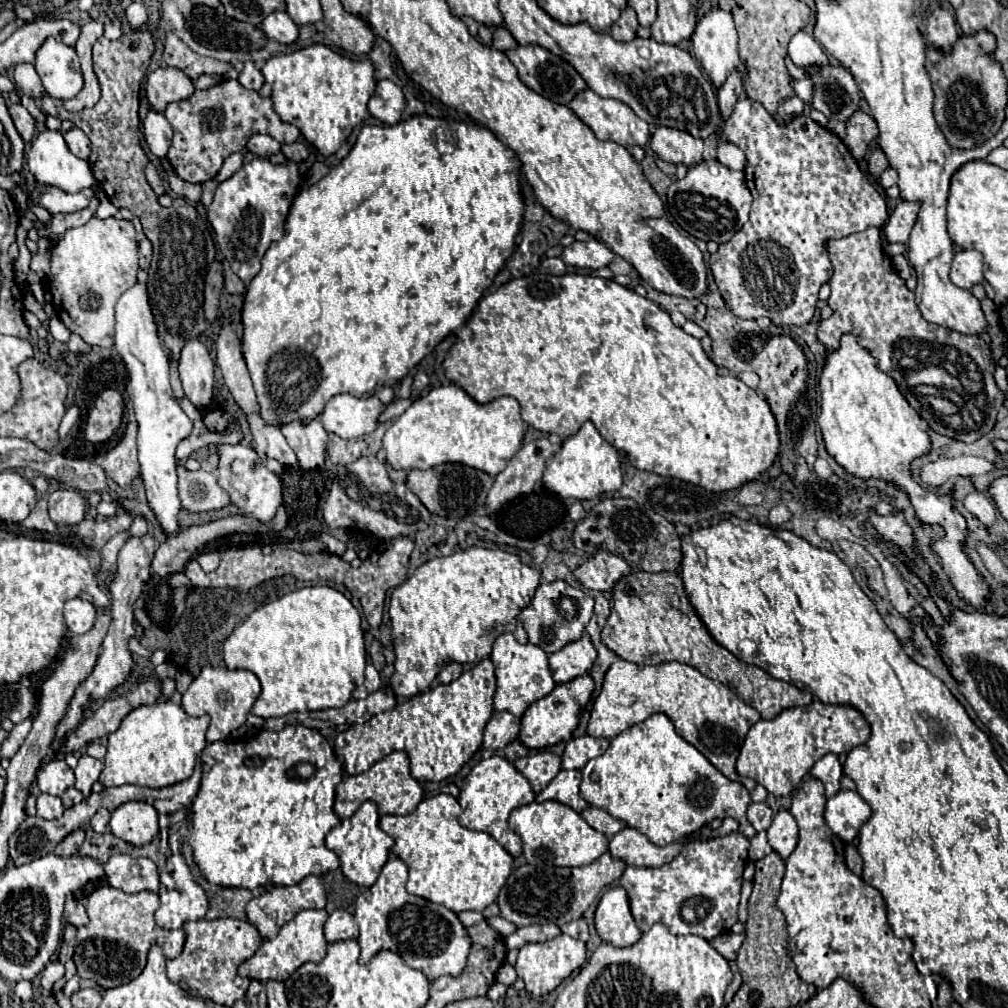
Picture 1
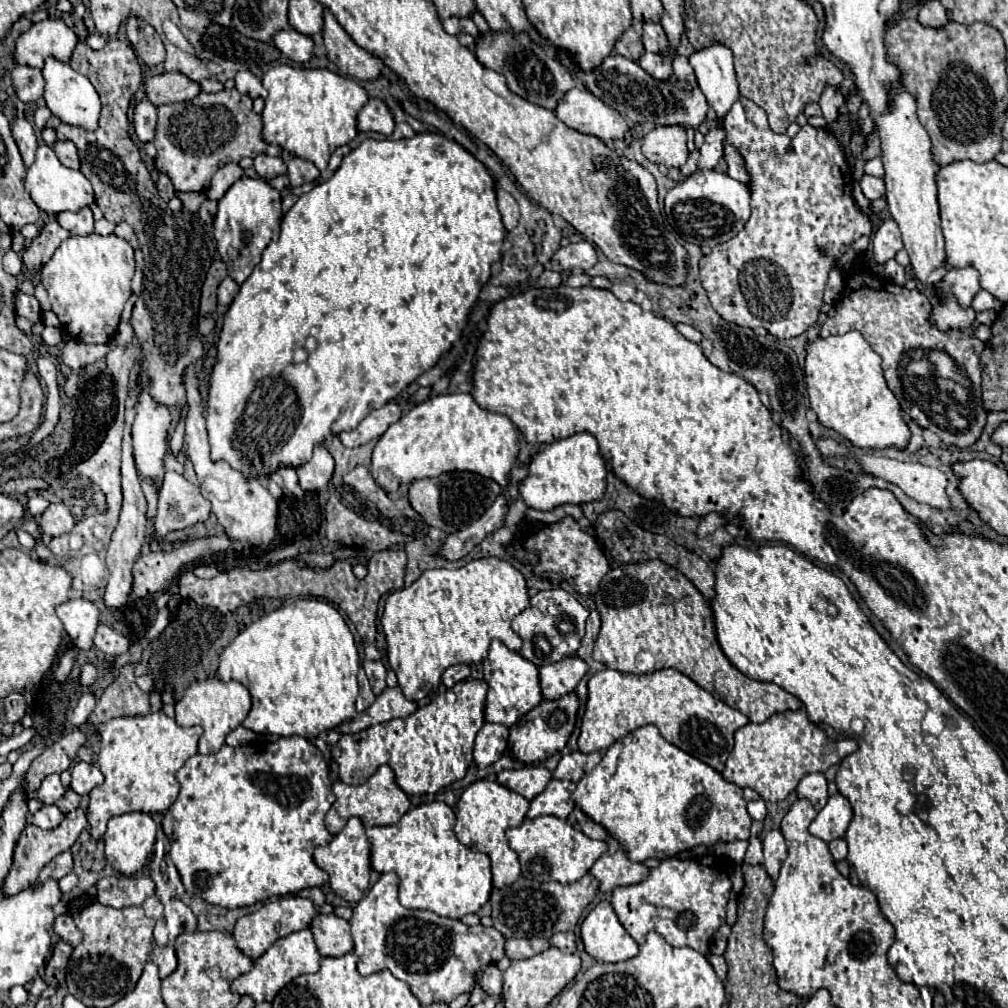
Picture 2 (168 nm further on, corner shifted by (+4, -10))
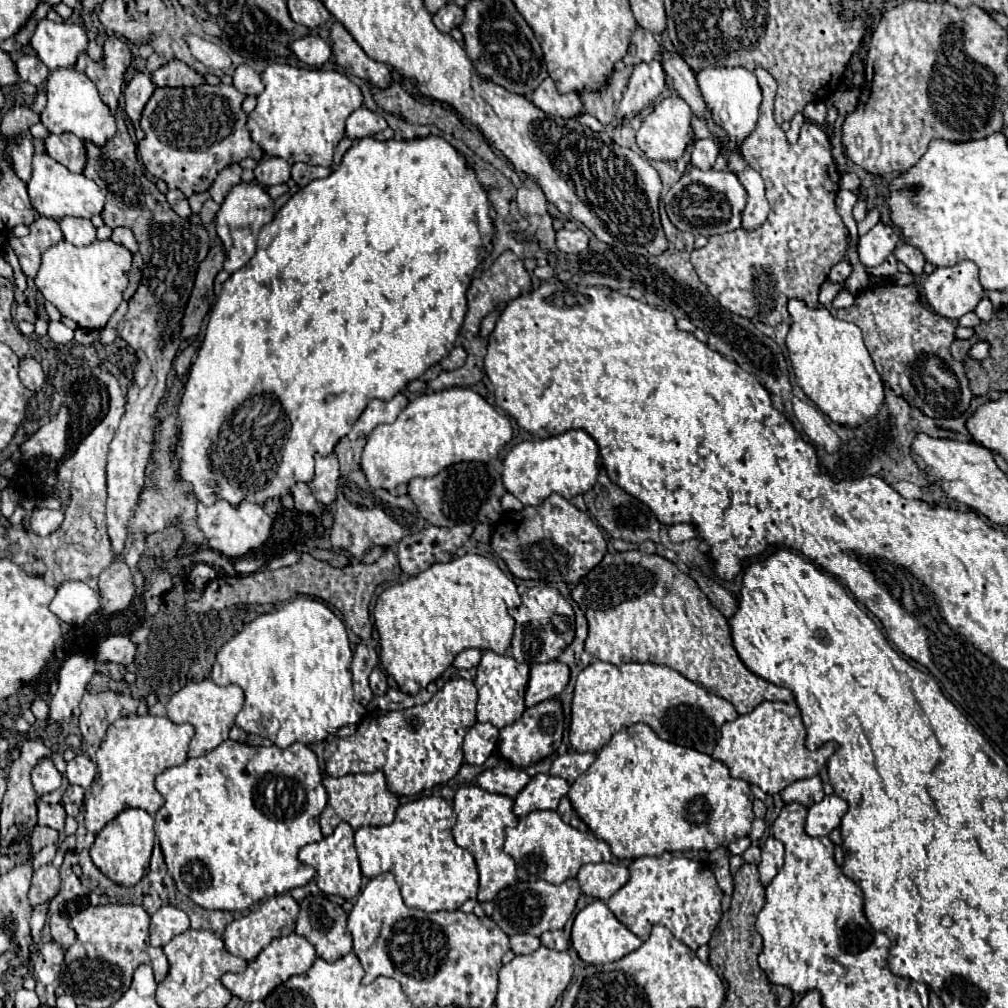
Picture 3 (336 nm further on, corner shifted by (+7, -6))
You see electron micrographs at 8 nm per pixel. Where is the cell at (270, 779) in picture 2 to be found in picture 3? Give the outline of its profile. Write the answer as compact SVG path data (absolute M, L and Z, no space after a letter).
M224 741L222 745L218 745L214 751L202 755L202 757L188 757L186 763L178 765L178 767L170 767L164 773L160 773L156 777L156 789L160 791L160 795L166 799L166 803L160 807L160 811L156 813L156 837L160 841L164 859L166 859L166 867L170 871L170 875L176 881L176 887L180 893L184 893L186 897L190 897L194 903L198 903L200 907L206 909L222 909L222 911L244 911L256 903L260 903L266 897L274 897L276 893L286 893L294 887L302 887L308 881L314 879L316 871L314 867L308 867L304 863L300 863L298 859L298 851L314 841L322 841L324 835L320 831L320 813L328 803L328 793L322 785L322 775L320 775L320 767L318 767L318 759L316 753L304 745L304 743L294 743L286 749L270 745L270 747L262 747L262 745L246 745L246 743L236 743L236 741Z

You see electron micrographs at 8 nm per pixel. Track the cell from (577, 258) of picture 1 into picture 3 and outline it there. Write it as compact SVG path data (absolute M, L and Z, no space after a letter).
M560 229L556 233L556 245L560 251L564 253L580 253L588 247L588 237L584 231L566 231L566 229Z

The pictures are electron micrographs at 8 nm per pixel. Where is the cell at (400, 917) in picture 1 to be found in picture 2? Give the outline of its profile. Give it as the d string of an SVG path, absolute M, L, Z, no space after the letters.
M383 873L383 875L379 877L379 881L371 887L371 891L369 891L369 893L357 903L357 907L353 909L351 935L353 935L353 941L355 941L355 953L359 955L359 965L357 965L359 973L361 973L361 975L371 975L371 973L377 973L377 971L381 971L381 969L389 969L397 979L401 979L401 981L405 981L405 983L409 985L411 993L419 999L421 1005L431 1005L431 1003L439 1003L439 1001L451 1003L457 995L461 995L461 993L471 993L475 985L481 985L487 995L499 995L499 993L501 993L501 971L497 969L497 961L499 961L501 957L505 957L505 937L503 937L497 929L493 929L493 927L483 927L483 925L467 927L467 925L465 925L463 921L459 921L459 919L445 919L445 917L439 917L439 915L429 913L429 911L411 911L411 909L405 909L405 907L399 903L399 897L397 897L397 883L399 883L399 879L397 879L395 873Z

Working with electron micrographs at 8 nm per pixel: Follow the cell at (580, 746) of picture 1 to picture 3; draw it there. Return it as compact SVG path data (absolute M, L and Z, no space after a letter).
M570 749L568 753L564 753L564 755L554 759L550 775L564 777L566 781L572 783L594 763L594 759L596 759L594 753L578 753L578 751Z

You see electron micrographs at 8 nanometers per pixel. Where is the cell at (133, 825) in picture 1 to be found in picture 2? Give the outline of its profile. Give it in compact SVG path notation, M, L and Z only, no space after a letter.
M135 811L135 813L123 813L123 815L111 817L109 825L107 825L107 831L103 835L105 861L115 871L119 871L121 875L135 875L149 861L149 857L153 853L153 845L155 845L155 835L157 835L157 823L147 813L137 813Z

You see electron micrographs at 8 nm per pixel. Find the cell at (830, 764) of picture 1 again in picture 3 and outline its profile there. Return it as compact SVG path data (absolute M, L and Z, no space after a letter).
M814 775L814 777L806 777L806 779L798 779L798 781L790 783L782 791L782 799L784 799L784 803L796 801L796 803L802 803L804 807L812 807L814 803L820 803L824 799L820 777Z

